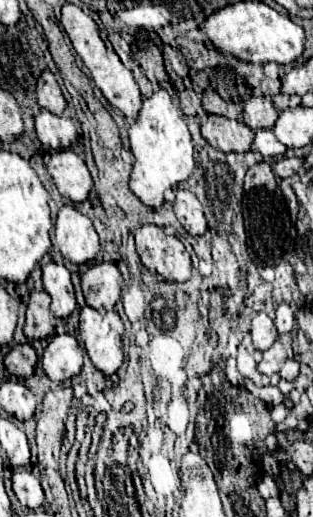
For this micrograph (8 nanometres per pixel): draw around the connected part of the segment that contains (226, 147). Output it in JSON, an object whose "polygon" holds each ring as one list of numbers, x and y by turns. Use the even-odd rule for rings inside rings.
{"polygon":[[208,115,208,121,202,125,202,137,218,151,244,153,250,151,254,135,240,121,232,121,220,115]]}

